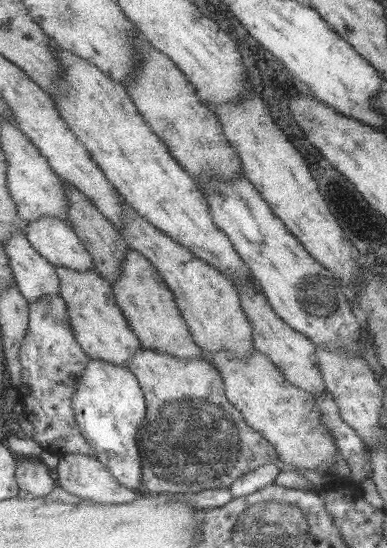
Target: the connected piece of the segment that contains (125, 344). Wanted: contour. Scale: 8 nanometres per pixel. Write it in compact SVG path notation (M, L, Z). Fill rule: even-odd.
M58 266L63 289L61 295L68 301L77 338L89 357L117 366L130 368L135 355L144 347L143 341L118 301L114 285L97 270L81 272Z

